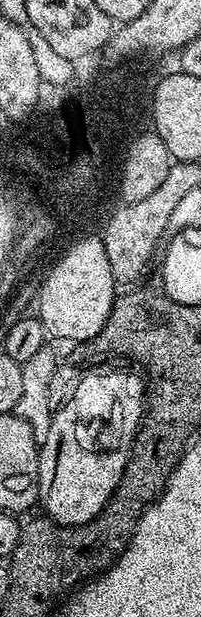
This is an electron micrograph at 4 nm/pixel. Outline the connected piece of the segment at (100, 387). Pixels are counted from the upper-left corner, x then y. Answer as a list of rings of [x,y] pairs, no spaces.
[[[137,371],[130,372],[94,372],[91,376],[83,375],[78,381],[76,390],[61,404],[57,405],[56,411],[50,417],[48,434],[41,441],[38,454],[38,499],[40,508],[43,508],[45,515],[53,520],[55,524],[86,524],[92,518],[104,510],[104,506],[114,497],[116,486],[124,474],[124,466],[130,457],[130,451],[134,445],[134,436],[144,417],[144,401],[142,400],[141,384],[137,378]]]

